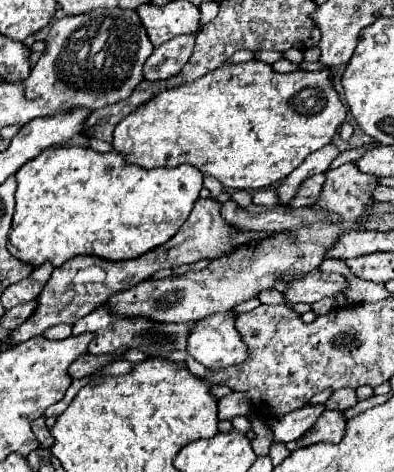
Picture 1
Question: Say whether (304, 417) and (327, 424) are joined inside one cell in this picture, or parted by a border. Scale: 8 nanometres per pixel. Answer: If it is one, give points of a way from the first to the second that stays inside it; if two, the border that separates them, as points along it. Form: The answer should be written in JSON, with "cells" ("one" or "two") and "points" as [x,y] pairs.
{"cells":"two","points":[[286,445],[293,440],[302,438],[303,434],[306,434],[307,430],[310,430],[315,425],[319,416],[326,409]]}

